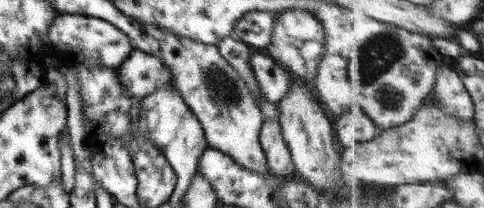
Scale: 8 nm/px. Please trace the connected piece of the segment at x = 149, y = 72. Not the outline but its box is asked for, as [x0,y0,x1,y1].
[118,49,175,99]

